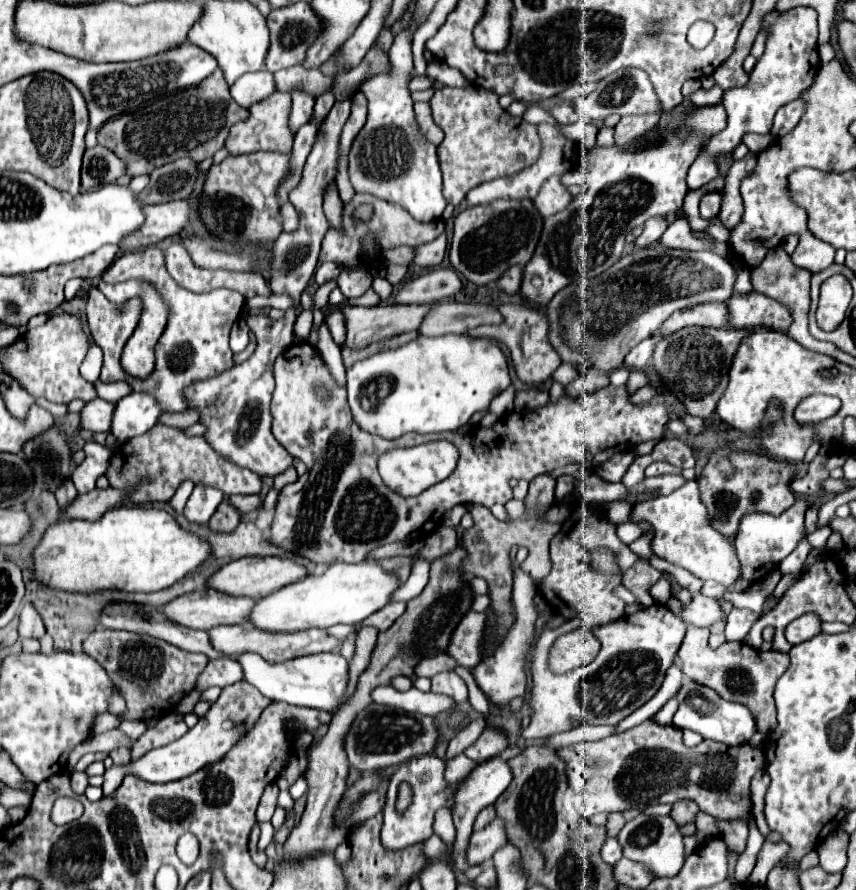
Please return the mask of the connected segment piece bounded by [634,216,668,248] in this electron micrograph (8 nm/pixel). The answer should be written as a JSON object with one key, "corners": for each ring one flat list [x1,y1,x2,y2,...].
{"corners":[[656,216,656,220,648,220,648,224,644,226,644,232,638,236,638,240,634,240,636,248,652,248,658,238,664,234,664,230,668,228,668,224,664,224,664,216]]}

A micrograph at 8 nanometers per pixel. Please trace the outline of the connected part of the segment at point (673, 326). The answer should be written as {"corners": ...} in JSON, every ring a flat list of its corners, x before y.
{"corners":[[706,302,698,304,680,312,674,312,660,328,662,336,668,336,680,328,686,326,712,326,712,328,724,328,728,326,728,310,724,302]]}

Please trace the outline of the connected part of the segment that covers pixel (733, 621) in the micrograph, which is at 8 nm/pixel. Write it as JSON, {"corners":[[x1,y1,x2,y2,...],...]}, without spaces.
{"corners":[[732,610,726,622,726,640,742,642,754,622,756,622,756,616,750,610]]}

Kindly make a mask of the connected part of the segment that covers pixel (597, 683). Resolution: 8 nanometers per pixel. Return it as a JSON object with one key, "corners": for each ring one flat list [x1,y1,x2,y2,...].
{"corners":[[654,604,650,608,644,608,632,616,624,616,612,624,604,624,600,628,596,628,594,636,600,640,600,652,596,656,596,660,592,660,588,666,576,668,568,674,554,674,548,668,548,658,550,658,550,648,554,644,554,640,566,632,572,632,580,626,580,620,568,620,564,622,560,628,546,628,538,640,538,648,536,654,532,656,532,680,534,686,531,689,530,708,536,710,532,712,532,719,528,726,520,728,520,736,524,740,546,740,558,732,566,732,572,730,580,724,618,724,622,722,628,714,632,714,634,710,638,710,640,706,644,706,660,688,666,670,674,664,676,652,682,644,684,638,684,622,680,618,676,618,664,604]]}

